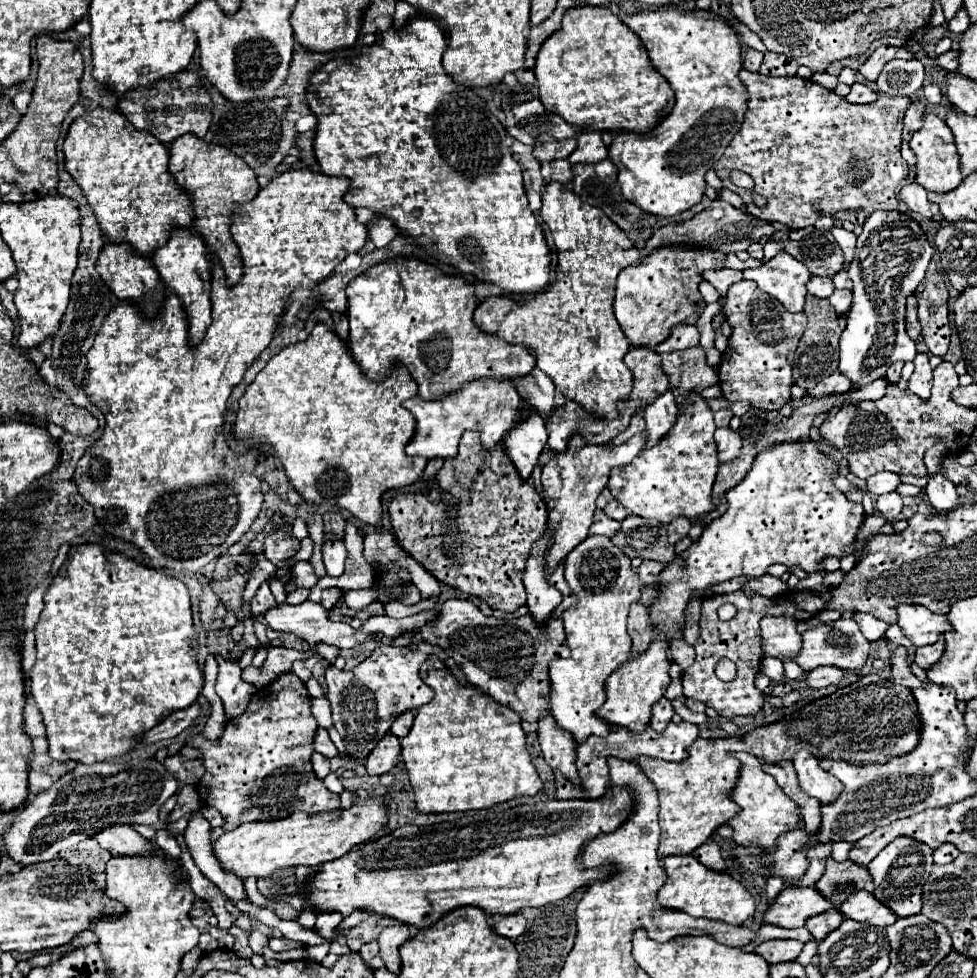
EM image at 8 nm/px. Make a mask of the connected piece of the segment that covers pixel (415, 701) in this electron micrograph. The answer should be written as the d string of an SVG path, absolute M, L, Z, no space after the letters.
M426 641L408 647L382 645L350 671L340 671L332 663L326 667L326 697L332 705L334 727L342 735L346 751L352 759L364 761L400 713L406 709L414 711L433 699L434 692L429 690L420 676L422 663L433 656L430 655L432 646Z

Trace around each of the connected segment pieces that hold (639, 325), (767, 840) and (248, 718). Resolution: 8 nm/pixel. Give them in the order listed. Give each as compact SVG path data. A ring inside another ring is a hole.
M666 245L654 249L654 253L646 255L640 263L630 265L620 271L616 281L616 299L614 299L614 315L630 339L632 345L650 345L654 349L658 343L666 341L670 335L670 329L676 325L694 325L704 309L704 299L698 291L698 283L702 281L702 271L706 269L724 269L726 253L712 251L712 249L700 249L690 245Z
M738 753L738 759L742 763L742 773L738 777L738 785L734 787L732 799L740 805L740 813L728 821L728 825L734 829L734 841L736 845L742 847L758 847L758 849L768 849L774 851L776 843L774 839L778 839L782 833L800 829L802 825L802 815L800 815L800 807L786 797L786 793L778 787L778 783L774 781L772 775L768 775L760 761L750 755L750 753Z
M284 673L278 679L274 679L268 687L258 689L246 709L244 715L240 715L236 721L228 721L224 725L224 731L220 739L208 741L202 733L194 735L190 745L202 753L202 763L206 767L204 777L198 781L198 797L200 803L206 807L214 807L220 811L224 825L224 831L236 829L242 823L248 821L278 821L290 817L294 811L304 811L306 815L316 813L328 813L328 811L342 811L340 807L340 795L326 789L324 781L318 779L312 771L310 755L312 755L312 739L318 725L310 711L310 695L306 691L306 685L294 675Z

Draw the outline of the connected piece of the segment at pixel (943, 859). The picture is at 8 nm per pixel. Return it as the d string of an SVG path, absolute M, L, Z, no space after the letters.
M944 843L944 845L940 845L940 847L934 849L932 859L934 859L934 863L950 863L950 861L954 861L958 855L960 855L960 851L954 849L952 843Z

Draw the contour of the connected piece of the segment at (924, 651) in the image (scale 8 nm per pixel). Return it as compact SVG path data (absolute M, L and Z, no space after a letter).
M940 635L940 641L936 641L936 643L932 643L932 645L918 647L914 661L916 661L920 667L928 669L928 667L932 667L934 663L938 663L942 655L944 655L944 637Z

